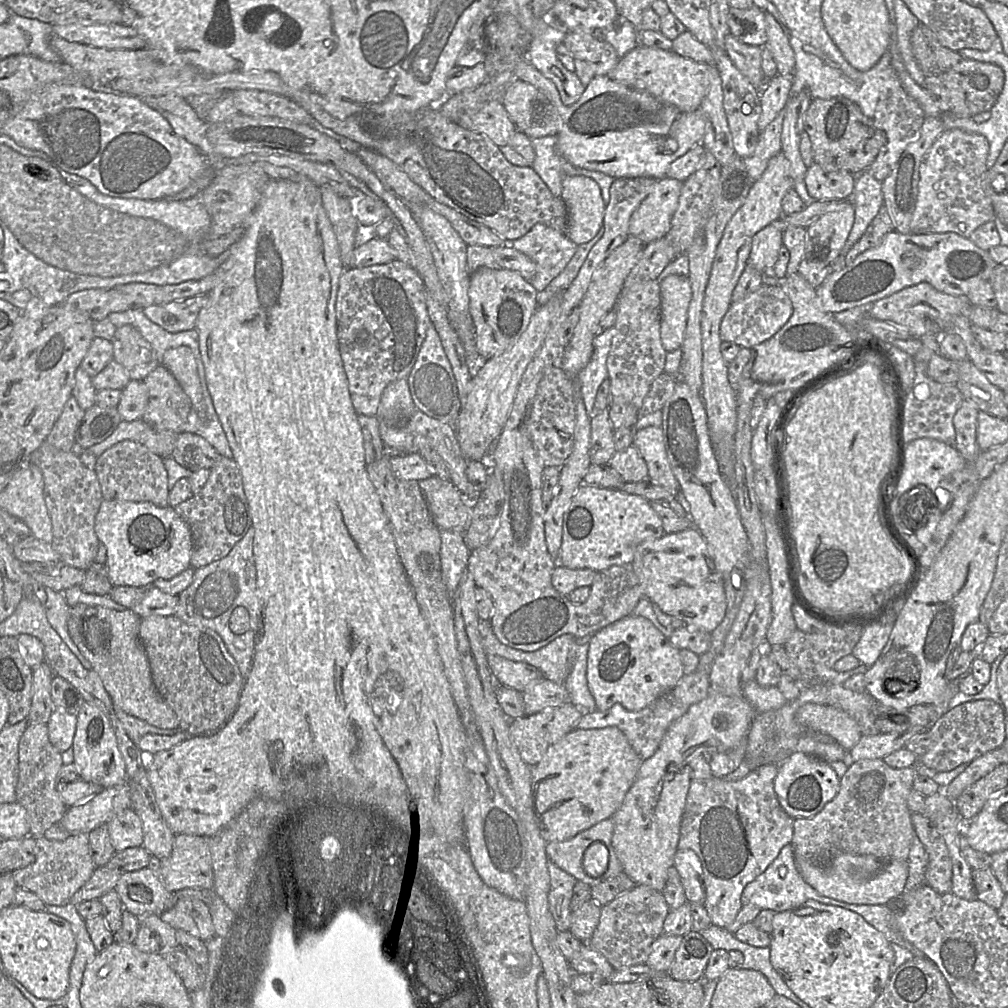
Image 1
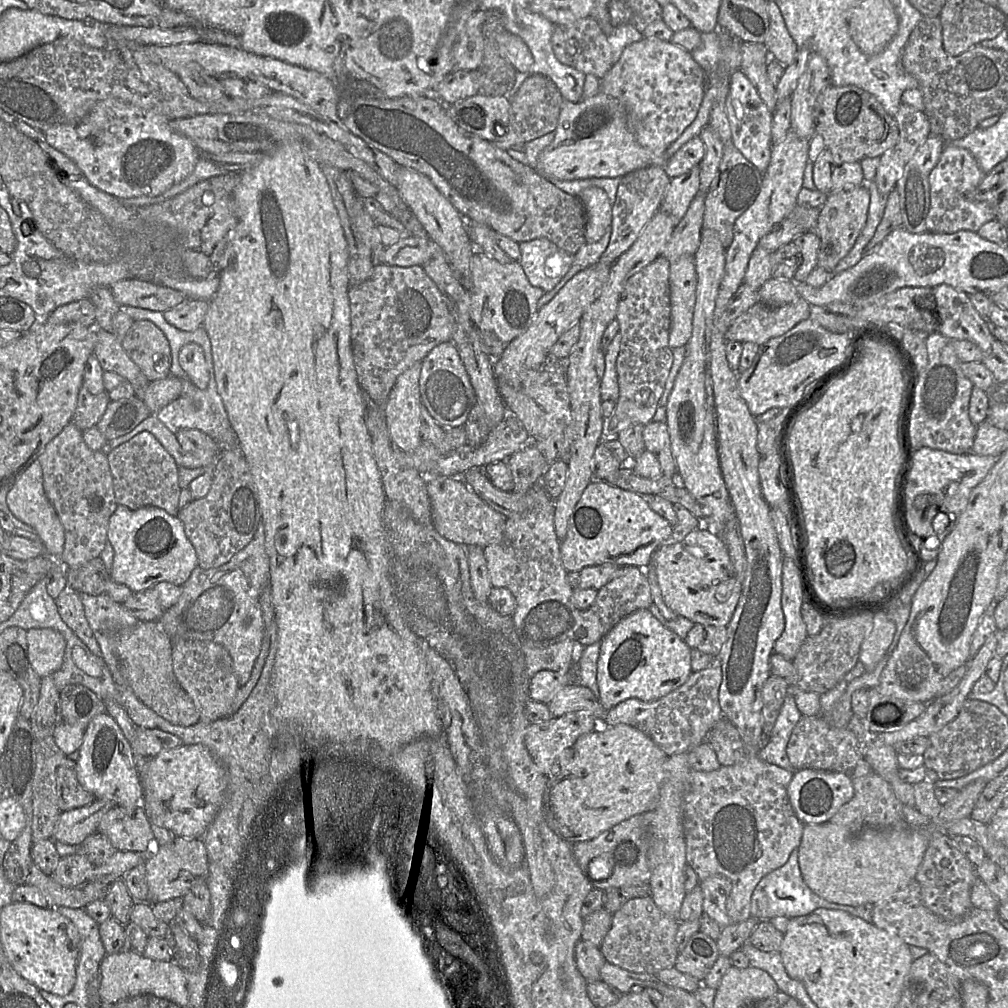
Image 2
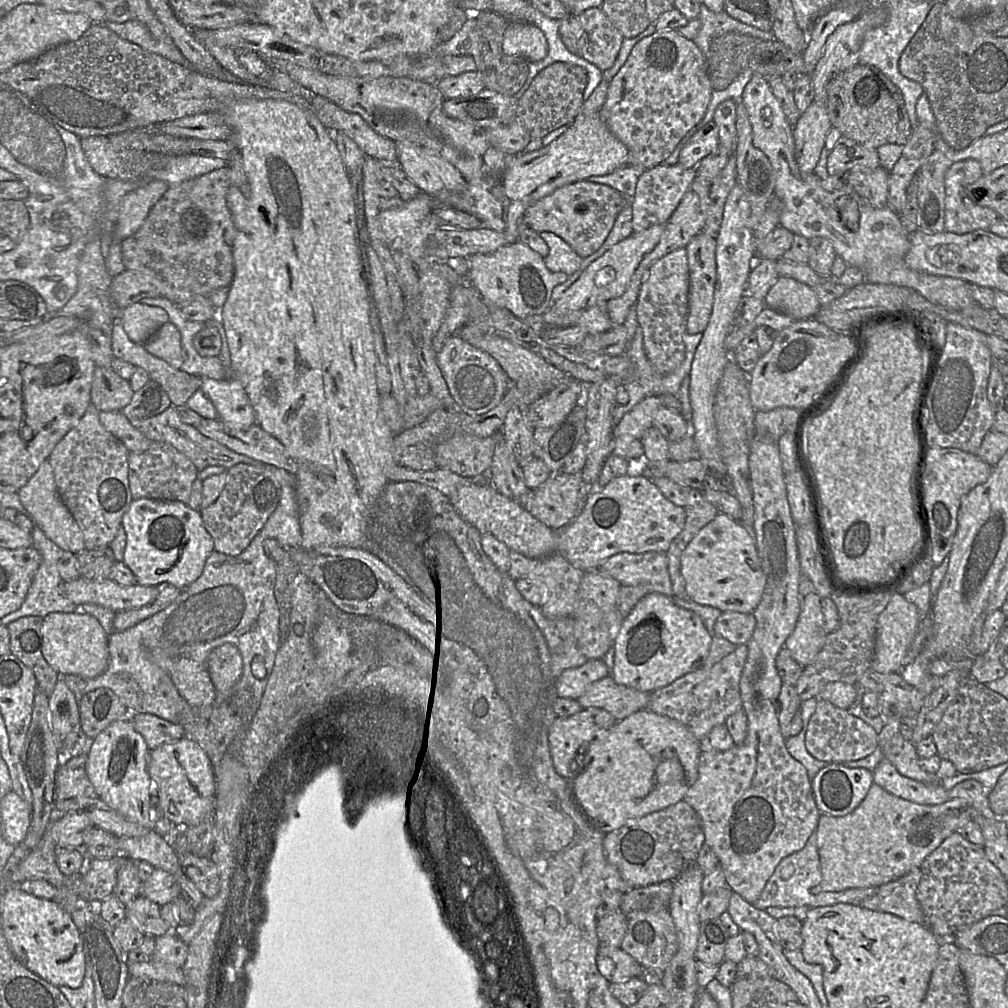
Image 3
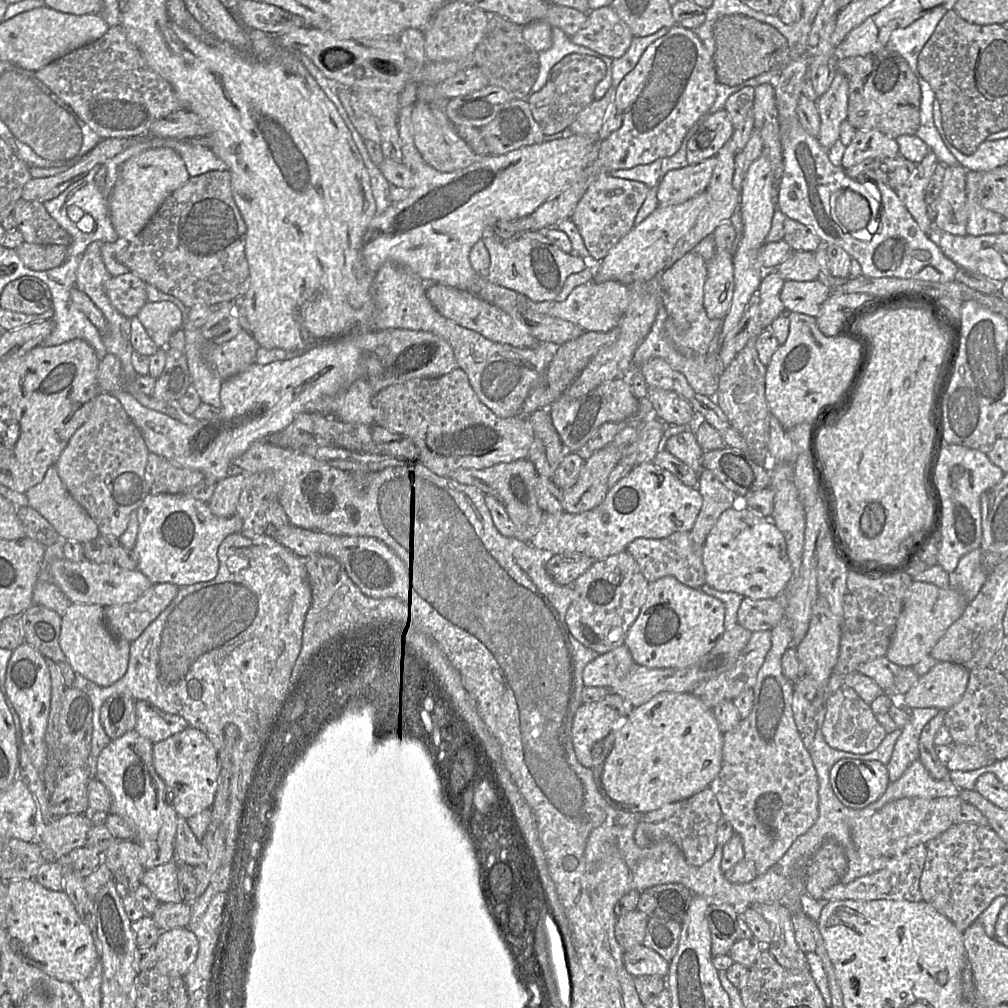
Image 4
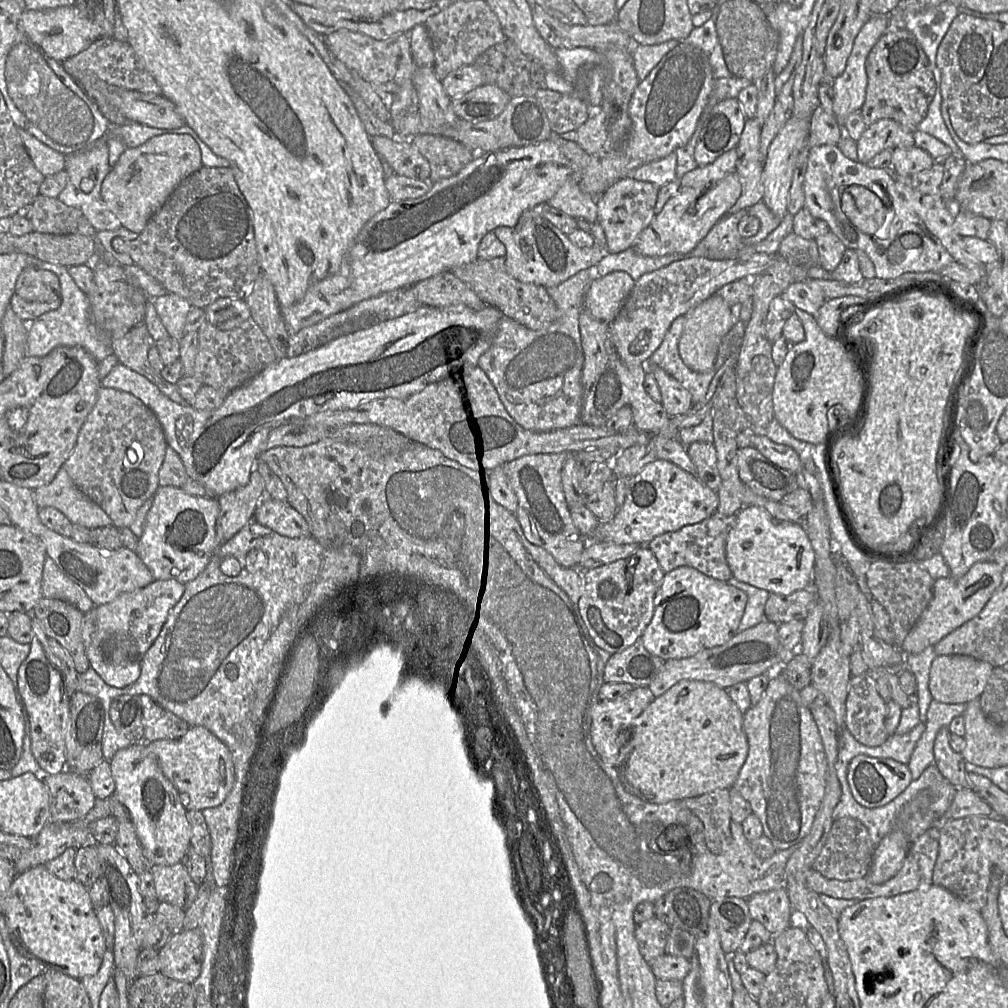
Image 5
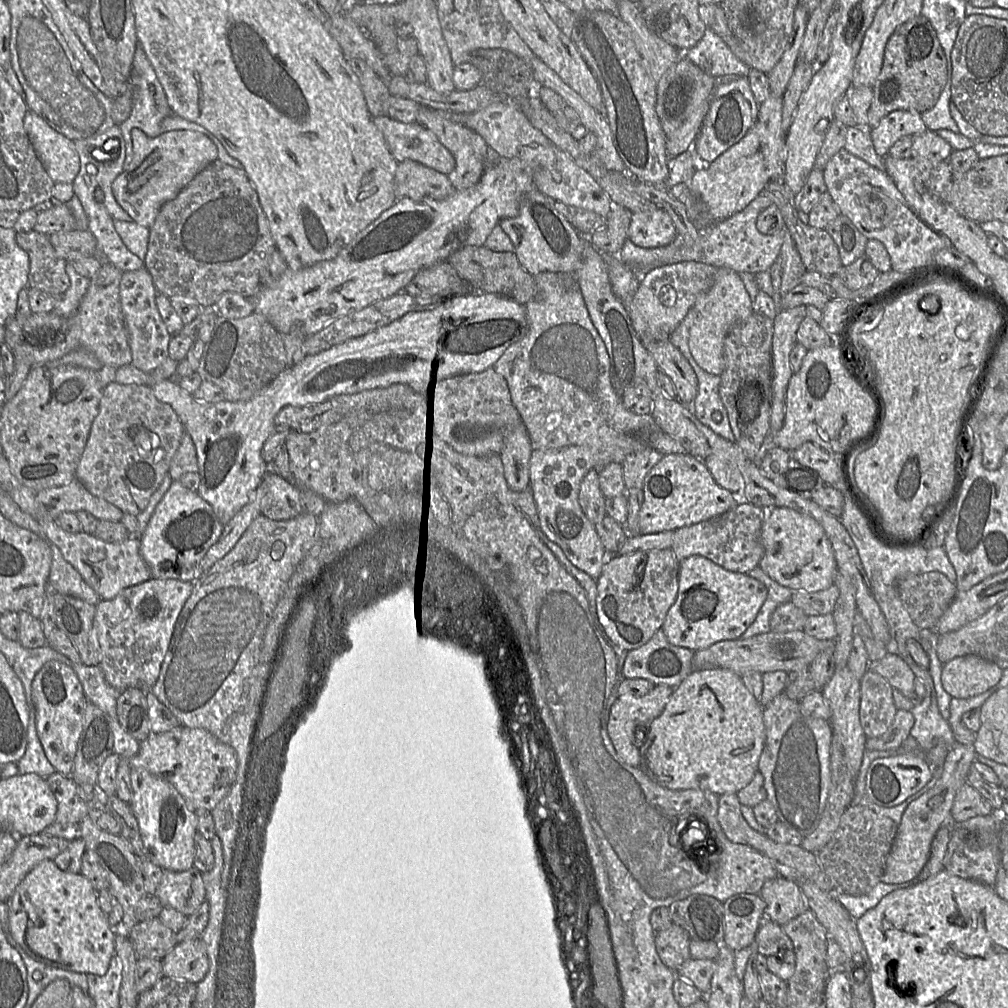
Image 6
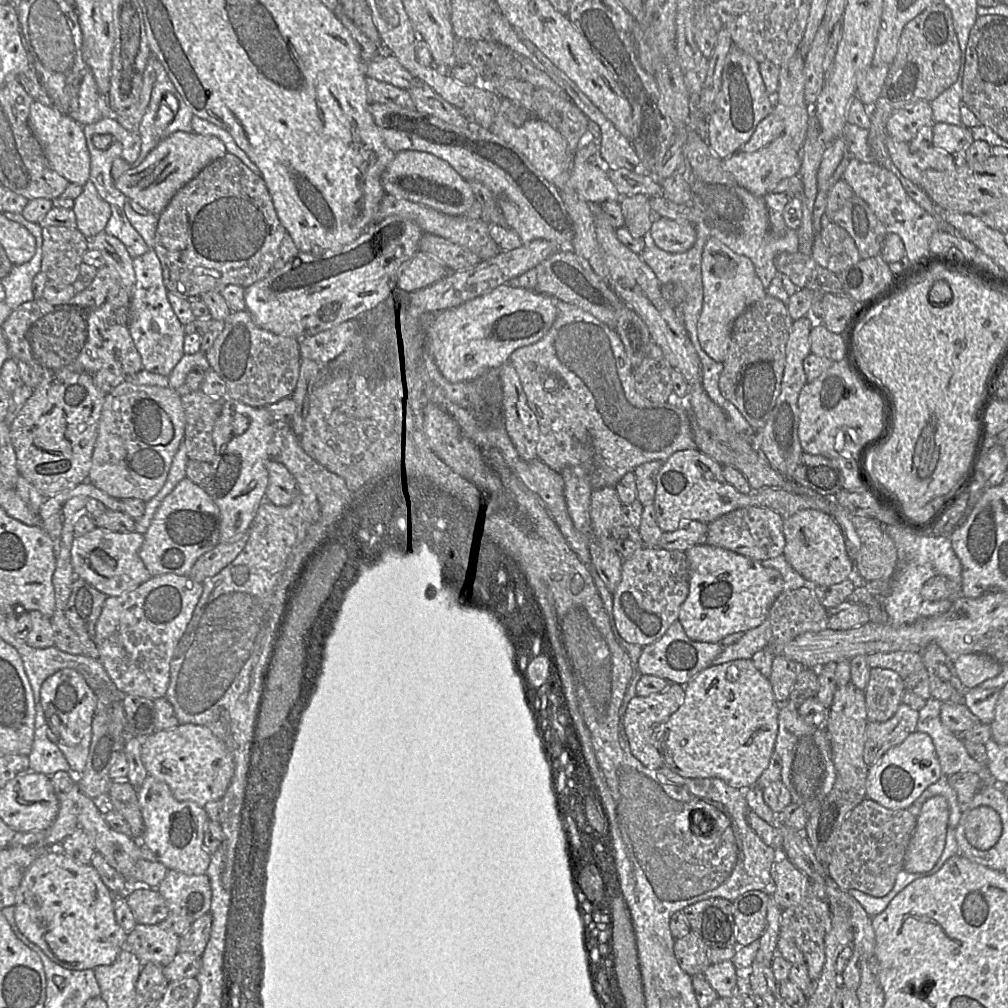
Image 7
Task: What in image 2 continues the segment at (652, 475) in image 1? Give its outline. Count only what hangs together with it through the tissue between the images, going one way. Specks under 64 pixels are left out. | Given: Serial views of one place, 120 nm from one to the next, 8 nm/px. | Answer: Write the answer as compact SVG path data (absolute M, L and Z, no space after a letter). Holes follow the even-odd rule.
M651 420L646 424L643 431L643 440L646 449L652 452L659 460L662 475L673 477L678 474L666 421Z

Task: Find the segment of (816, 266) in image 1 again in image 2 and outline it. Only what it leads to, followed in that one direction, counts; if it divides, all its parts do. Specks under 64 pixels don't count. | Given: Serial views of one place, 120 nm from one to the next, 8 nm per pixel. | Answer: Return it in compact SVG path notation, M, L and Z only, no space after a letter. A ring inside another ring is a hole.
M862 184L860 186L843 188L828 195L827 201L821 206L815 228L820 239L817 267L833 272L841 259L853 247L863 229L870 204L870 192Z

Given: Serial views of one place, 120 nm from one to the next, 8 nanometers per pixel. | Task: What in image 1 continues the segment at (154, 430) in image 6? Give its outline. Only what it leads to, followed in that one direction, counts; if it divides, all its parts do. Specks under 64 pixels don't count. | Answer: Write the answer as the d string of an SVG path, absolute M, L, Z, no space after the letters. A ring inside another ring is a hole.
M46 441L35 450L30 460L41 470L44 483L44 500L52 522L52 546L58 553L61 565L86 570L95 560L99 547L99 539L95 533L95 518L104 500L96 472L86 466L74 451L62 451Z

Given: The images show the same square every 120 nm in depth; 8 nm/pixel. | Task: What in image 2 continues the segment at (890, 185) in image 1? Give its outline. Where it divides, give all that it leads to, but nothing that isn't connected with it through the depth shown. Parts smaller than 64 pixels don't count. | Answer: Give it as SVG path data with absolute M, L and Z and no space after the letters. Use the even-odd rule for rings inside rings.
M930 134L905 165L896 182L895 190L899 194L902 228L911 233L920 234L927 231L926 218L930 209L929 175L939 161L944 144L945 140L943 138Z

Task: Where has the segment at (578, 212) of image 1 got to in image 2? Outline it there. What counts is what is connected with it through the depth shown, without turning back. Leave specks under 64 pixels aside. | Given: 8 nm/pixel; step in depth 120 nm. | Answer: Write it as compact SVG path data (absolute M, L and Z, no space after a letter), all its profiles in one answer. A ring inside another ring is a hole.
M599 187L586 188L580 193L580 198L586 211L585 239L588 243L594 243L611 227L614 202Z

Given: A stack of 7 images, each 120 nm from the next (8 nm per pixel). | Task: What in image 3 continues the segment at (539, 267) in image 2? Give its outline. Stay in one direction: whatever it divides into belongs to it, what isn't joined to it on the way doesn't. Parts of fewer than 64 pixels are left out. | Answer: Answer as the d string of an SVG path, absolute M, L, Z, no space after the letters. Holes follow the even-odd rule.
M551 232L540 235L548 246L544 263L550 271L563 272L570 276L579 268L583 258L576 254L564 240Z

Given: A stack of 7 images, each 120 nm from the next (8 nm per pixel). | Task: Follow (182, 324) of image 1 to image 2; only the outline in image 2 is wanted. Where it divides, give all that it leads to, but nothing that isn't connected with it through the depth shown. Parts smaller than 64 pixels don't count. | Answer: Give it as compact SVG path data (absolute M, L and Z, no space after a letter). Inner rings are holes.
M188 299L183 304L163 312L165 320L182 331L201 327L209 308L209 301Z

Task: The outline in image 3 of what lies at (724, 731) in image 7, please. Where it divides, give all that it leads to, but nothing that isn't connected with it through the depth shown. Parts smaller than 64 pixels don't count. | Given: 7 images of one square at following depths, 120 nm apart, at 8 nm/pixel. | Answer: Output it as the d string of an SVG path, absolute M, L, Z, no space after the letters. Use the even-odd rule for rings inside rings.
M644 708L598 732L589 744L579 748L578 754L584 754L584 762L582 770L569 781L573 798L596 828L609 833L629 820L681 801L698 778L701 750L700 740L683 724Z

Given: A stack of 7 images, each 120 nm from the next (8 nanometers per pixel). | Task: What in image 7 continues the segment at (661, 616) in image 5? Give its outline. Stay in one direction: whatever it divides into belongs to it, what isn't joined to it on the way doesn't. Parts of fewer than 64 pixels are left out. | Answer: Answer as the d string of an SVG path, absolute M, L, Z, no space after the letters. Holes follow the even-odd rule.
M707 544L694 545L685 554L690 568L690 586L677 621L691 640L716 643L728 635L754 629L768 618L770 607L783 591L779 571Z

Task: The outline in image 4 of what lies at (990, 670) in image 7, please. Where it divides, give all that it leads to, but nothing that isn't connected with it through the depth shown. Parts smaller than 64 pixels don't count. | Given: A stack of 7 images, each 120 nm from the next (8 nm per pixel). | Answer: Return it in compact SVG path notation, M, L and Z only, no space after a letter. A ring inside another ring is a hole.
M939 661L906 694L892 695L892 703L901 708L949 709L964 695L969 674L962 665Z

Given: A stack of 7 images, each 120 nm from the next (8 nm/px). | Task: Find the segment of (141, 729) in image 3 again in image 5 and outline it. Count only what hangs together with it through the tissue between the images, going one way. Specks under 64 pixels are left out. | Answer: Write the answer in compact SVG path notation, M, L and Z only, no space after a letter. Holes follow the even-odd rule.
M142 694L139 698L142 706L144 742L178 739L186 734L190 726L185 721L162 708L148 695Z

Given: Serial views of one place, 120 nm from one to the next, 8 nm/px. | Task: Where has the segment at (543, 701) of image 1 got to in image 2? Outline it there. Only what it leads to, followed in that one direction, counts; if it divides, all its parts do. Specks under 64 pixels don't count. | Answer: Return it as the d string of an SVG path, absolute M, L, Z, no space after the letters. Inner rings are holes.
M571 683L561 688L547 705L555 716L587 710L597 717L603 717L607 712L592 690L578 683Z

